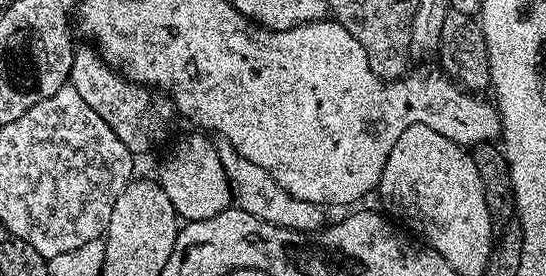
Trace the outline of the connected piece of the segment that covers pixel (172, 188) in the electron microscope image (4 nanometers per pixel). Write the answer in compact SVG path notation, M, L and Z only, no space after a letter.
M194 133L198 134L186 134L167 148L156 174L156 180L164 188L168 200L172 200L172 208L179 219L186 222L208 220L208 216L216 216L232 206L228 176L224 172L224 164L220 164L217 145L205 133Z

